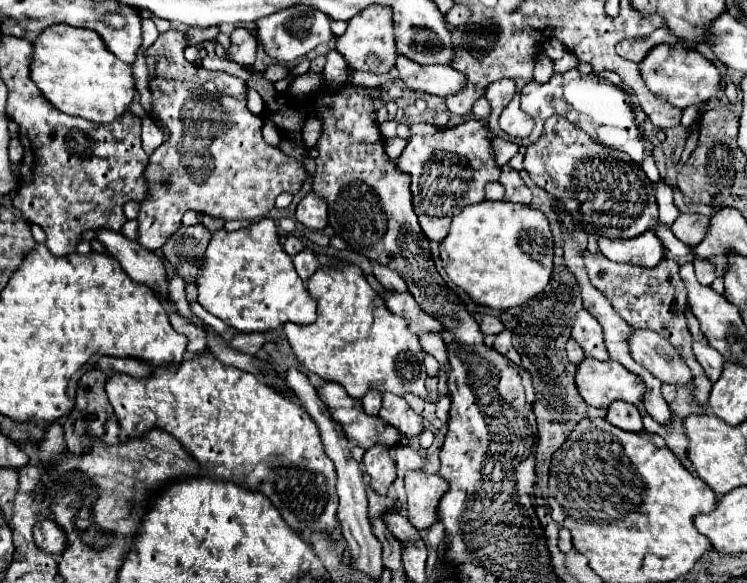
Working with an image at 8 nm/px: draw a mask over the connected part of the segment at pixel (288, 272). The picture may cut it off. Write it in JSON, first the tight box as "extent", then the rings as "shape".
{"extent":[197,219,317,333],"shape":[[[261,219],[233,233],[225,229],[213,233],[199,269],[197,289],[197,301],[203,309],[239,333],[275,331],[289,321],[313,323],[317,317],[317,303],[307,293],[291,257],[279,243],[277,225],[271,219]]]}

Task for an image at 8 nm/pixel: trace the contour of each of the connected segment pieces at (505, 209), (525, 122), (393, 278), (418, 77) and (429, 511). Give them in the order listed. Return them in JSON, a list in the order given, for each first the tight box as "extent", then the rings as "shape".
[{"extent":[439,201,553,311],"shape":[[[481,201],[455,215],[447,237],[439,243],[439,255],[449,279],[461,287],[471,301],[505,311],[509,307],[527,303],[549,283],[553,269],[553,235],[545,215],[537,209],[507,201]]]},{"extent":[499,91,533,137],"shape":[[[519,91],[515,93],[515,97],[511,100],[511,103],[502,111],[499,117],[500,128],[509,133],[511,137],[527,137],[533,129],[533,119],[527,117],[527,113],[521,111],[519,107]]]},{"extent":[371,261,407,291],"shape":[[[371,261],[371,267],[373,267],[375,279],[377,279],[385,289],[391,289],[391,291],[407,291],[405,281],[403,281],[395,271],[387,269],[385,265],[379,265],[377,261]]]},{"extent":[395,55,465,97],"shape":[[[397,55],[395,67],[411,91],[447,97],[447,93],[455,93],[465,87],[463,73],[455,71],[451,65],[415,65],[415,61]]]},{"extent":[405,471,447,531],"shape":[[[409,471],[405,477],[409,523],[415,525],[419,531],[429,529],[439,517],[437,507],[447,489],[447,481],[439,475],[431,475],[425,471]]]}]

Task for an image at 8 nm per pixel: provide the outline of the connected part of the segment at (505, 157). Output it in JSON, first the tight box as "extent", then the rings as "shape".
{"extent":[492,137,519,167],"shape":[[[495,137],[492,140],[492,146],[496,151],[497,163],[502,167],[507,163],[511,157],[518,153],[519,146],[509,141],[502,141],[503,139]]]}

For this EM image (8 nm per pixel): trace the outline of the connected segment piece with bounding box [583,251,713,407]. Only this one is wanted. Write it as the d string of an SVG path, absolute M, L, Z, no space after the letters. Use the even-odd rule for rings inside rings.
M589 251L583 253L589 279L591 283L611 301L613 309L633 327L633 329L651 329L659 335L663 335L671 345L679 351L679 355L685 359L693 373L693 403L699 407L707 407L709 403L709 393L713 383L705 377L703 367L697 363L691 343L693 337L687 329L687 319L685 319L685 303L687 303L687 291L685 285L679 277L679 263L673 259L661 259L661 263L655 269L643 269L643 267L633 267L633 265L623 265L623 263L613 263L601 253L591 255Z

